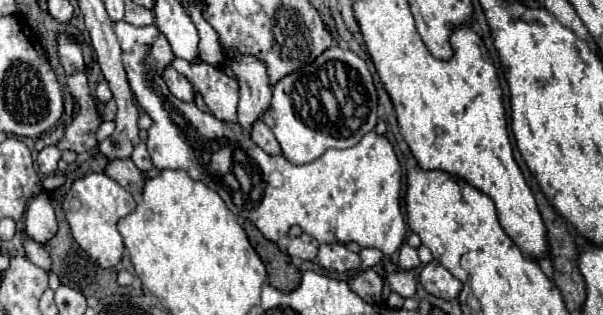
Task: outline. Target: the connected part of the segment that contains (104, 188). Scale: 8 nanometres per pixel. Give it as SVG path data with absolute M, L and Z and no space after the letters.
M90 173L74 181L72 189L68 191L62 203L62 209L66 213L72 235L78 241L78 245L104 269L116 267L124 255L124 241L122 235L118 233L116 223L136 209L132 193L128 193L124 187L120 187L114 179L110 179L104 173Z

